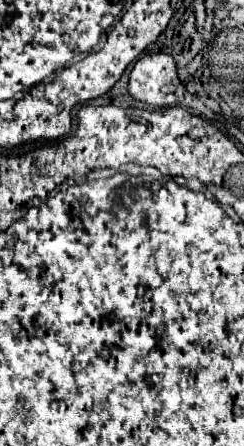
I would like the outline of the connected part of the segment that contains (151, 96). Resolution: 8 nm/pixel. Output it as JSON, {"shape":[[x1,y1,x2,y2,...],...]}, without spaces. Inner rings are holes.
{"shape":[[163,53,145,55,135,63,129,75,127,91,129,95,133,95,133,99,143,101,151,107,183,105,187,109,197,111,199,115,205,109,205,105,193,95,189,95,189,103,183,103,187,91,177,77,173,57]]}

